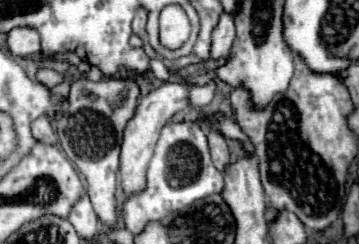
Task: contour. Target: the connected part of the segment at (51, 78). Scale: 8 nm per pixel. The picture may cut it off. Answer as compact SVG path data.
M38 70L36 80L44 82L46 86L58 86L60 82L64 82L64 74L60 74L56 70Z

